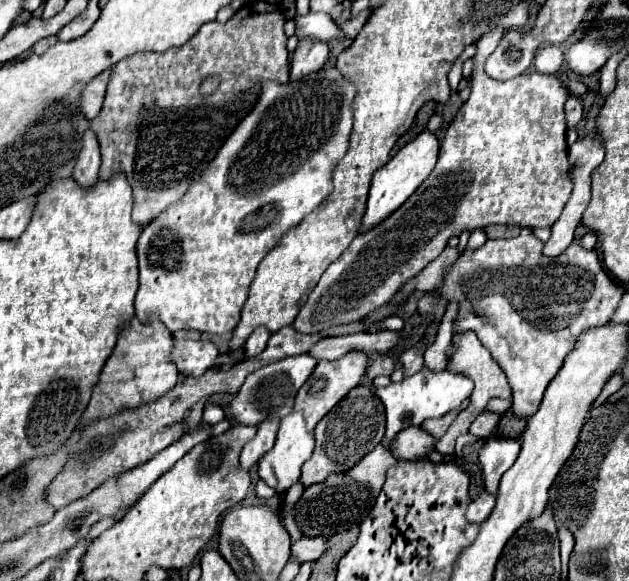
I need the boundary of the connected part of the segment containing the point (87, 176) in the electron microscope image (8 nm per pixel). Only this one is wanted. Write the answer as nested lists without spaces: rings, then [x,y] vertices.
[[[88,128],[84,132],[82,150],[78,154],[78,160],[76,160],[72,176],[80,186],[88,188],[98,180],[98,168],[100,168],[100,146],[98,146],[96,134]]]

